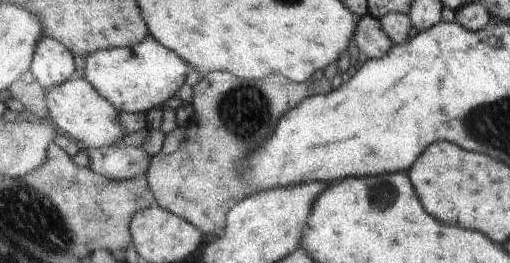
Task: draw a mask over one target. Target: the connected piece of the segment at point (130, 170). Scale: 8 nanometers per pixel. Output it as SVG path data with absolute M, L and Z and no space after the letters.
M112 146L87 150L90 168L113 181L134 180L147 176L153 156L142 146Z

